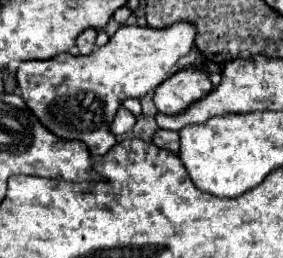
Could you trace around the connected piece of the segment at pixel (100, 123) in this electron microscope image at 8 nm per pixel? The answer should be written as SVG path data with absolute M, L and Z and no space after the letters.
M176 22L162 30L150 26L120 26L106 46L88 56L62 52L48 60L22 62L16 72L16 82L28 108L50 132L82 140L94 156L104 156L116 146L116 138L108 132L108 126L122 100L144 98L178 70L202 62L194 40L196 28L188 22Z

